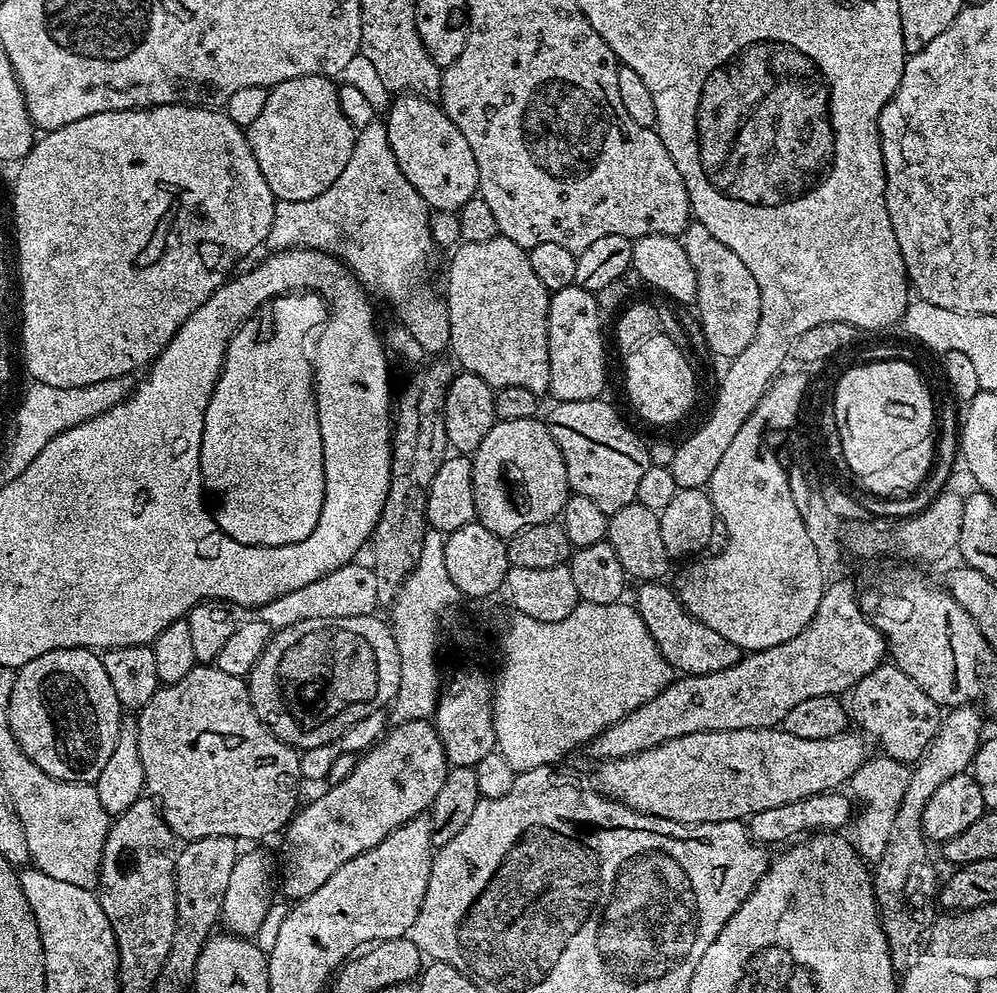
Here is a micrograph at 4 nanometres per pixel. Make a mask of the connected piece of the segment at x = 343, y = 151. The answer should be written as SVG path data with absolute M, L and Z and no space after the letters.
M299 76L290 78L268 89L266 106L260 116L246 129L248 145L266 178L266 186L276 195L277 200L286 202L306 202L306 198L318 198L322 190L327 190L342 174L350 154L354 154L357 128L342 114L338 103L338 84L326 76Z

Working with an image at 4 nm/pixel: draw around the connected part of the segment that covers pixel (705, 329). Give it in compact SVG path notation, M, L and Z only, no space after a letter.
M689 223L682 243L686 258L690 258L690 266L694 266L694 278L698 280L694 309L700 315L700 332L709 350L723 358L742 354L742 350L754 342L762 314L762 294L758 282L754 282L754 274L750 274L749 268L738 259L738 254L734 254L730 246L718 242L706 226Z

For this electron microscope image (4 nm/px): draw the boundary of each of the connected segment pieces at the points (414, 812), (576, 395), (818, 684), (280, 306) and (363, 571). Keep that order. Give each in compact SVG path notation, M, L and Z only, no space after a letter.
M405 720L397 723L363 753L353 763L352 772L342 778L342 782L331 785L317 800L301 807L283 829L284 861L278 864L278 888L289 896L289 901L304 900L338 866L350 862L350 858L358 858L358 854L366 854L366 850L374 850L382 838L386 838L398 826L413 820L415 816L425 815L431 809L434 798L438 798L438 790L442 790L442 782L446 782L449 770L448 759L444 753L442 742L436 733L435 723L428 720Z
M571 284L566 290L558 290L551 293L548 301L548 349L550 350L550 386L548 392L551 395L556 395L557 401L565 400L566 402L582 402L583 400L594 400L601 395L600 392L604 388L604 379L608 376L608 356L604 353L604 332L600 329L600 323L602 323L602 317L598 310L598 302L595 295L588 292L584 288L579 288L578 285Z
M836 580L832 584L831 581L825 587L822 602L818 602L818 610L814 610L814 618L810 618L802 634L794 634L794 638L790 638L790 642L782 642L782 646L770 646L761 652L741 655L739 662L726 670L718 670L718 674L681 675L673 679L672 683L666 686L666 690L662 690L657 696L592 737L590 749L592 748L593 761L633 756L662 742L682 738L686 734L743 728L774 728L783 725L786 714L790 714L790 710L794 710L798 702L806 702L806 698L819 696L839 697L840 692L847 693L853 689L860 679L885 663L885 660L884 636L872 625L862 604L856 601L856 592L852 589L851 582Z
M285 292L283 296L275 297L271 301L272 304L272 332L263 332L256 318L249 318L246 323L240 326L240 329L232 336L232 340L228 344L228 349L224 355L224 368L220 372L218 382L212 391L210 398L210 406L206 406L206 418L204 419L204 429L202 430L202 446L200 447L200 479L204 482L204 491L209 497L212 496L216 501L211 501L210 511L216 517L216 524L230 538L234 538L234 542L242 542L246 546L258 546L259 548L277 548L278 546L286 546L287 544L297 544L302 542L302 538L310 538L310 534L314 531L314 526L318 526L318 514L322 514L322 502L324 501L324 455L322 454L322 436L314 436L312 432L300 430L300 438L294 440L294 436L290 434L298 434L296 432L284 432L282 426L282 436L278 436L278 446L274 450L268 450L268 400L274 394L280 394L280 386L284 384L284 374L278 370L270 370L268 374L268 366L276 366L274 362L280 360L280 356L284 354L282 350L288 350L288 330L294 328L298 322L302 322L306 328L308 324L312 324L312 320L318 321L321 325L326 320L326 305L324 299L316 292Z
M360 563L347 564L324 575L316 582L271 600L258 610L258 618L275 630L309 618L350 618L373 615L382 598L378 594L377 576L374 568Z

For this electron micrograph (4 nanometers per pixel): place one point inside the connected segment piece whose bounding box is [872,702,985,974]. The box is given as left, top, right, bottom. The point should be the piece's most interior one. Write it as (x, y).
(904, 880)

